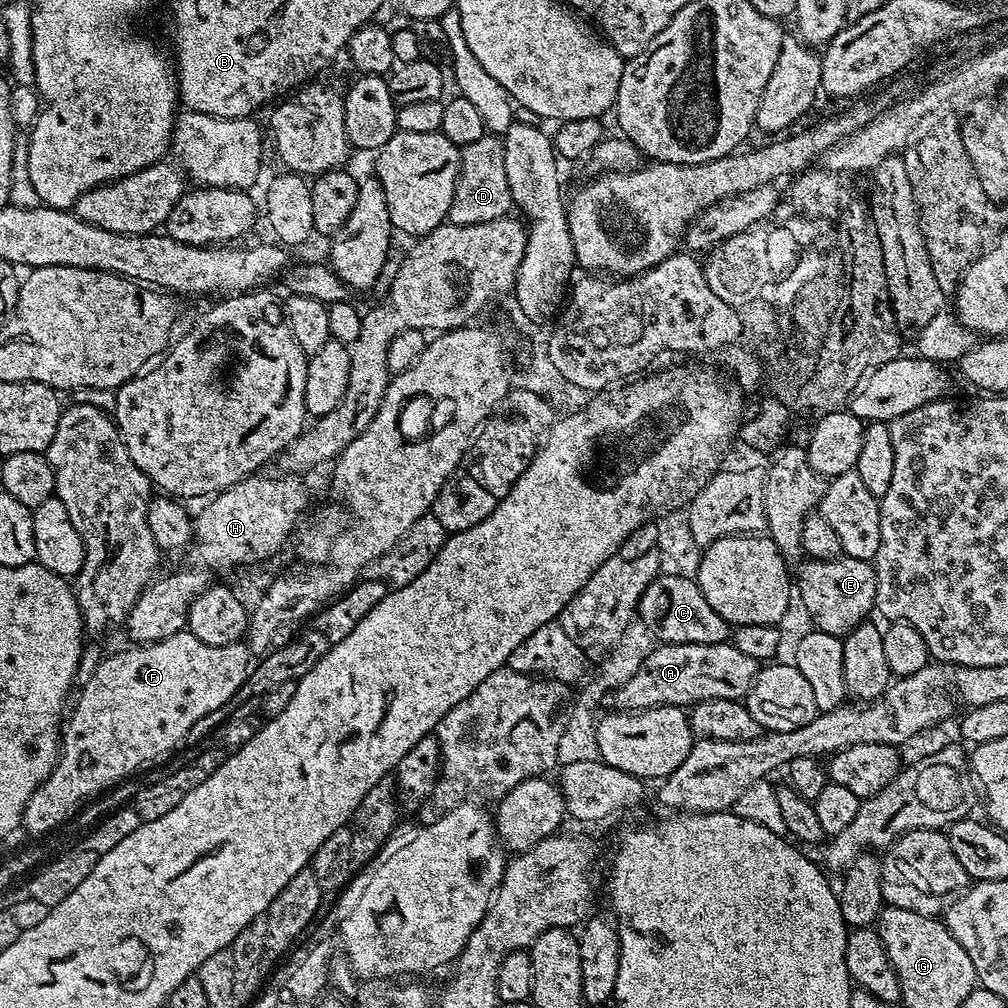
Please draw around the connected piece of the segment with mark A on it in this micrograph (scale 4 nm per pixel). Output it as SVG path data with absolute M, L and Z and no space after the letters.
M731 642L723 644L666 644L657 643L647 658L638 666L638 674L624 683L623 688L615 689L615 707L620 710L641 708L667 708L669 706L695 706L705 700L743 701L760 673L761 665L754 658L742 654Z

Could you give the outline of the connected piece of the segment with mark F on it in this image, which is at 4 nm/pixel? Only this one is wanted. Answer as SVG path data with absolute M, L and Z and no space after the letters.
M187 630L170 634L170 638L162 638L153 644L128 646L125 652L116 652L113 656L107 655L101 659L93 677L79 689L80 697L76 705L75 700L71 705L70 715L62 728L56 769L26 801L23 831L28 831L32 836L44 836L54 831L75 814L79 804L86 803L91 796L114 787L131 772L166 755L176 743L180 744L185 739L187 732L199 719L218 710L242 686L250 673L248 660L250 653L247 643L206 646L206 642L198 642L198 638L194 638L194 634Z

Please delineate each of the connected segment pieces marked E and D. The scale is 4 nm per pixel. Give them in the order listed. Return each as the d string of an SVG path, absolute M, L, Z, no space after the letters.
M841 554L835 560L808 558L800 566L800 573L795 573L794 584L798 589L799 603L800 600L804 603L815 631L843 638L865 623L871 617L868 615L873 615L876 607L876 569L869 561Z
M485 134L477 142L463 145L460 152L459 178L448 211L449 223L478 225L496 221L507 215L513 206L506 177L503 141L497 135Z

